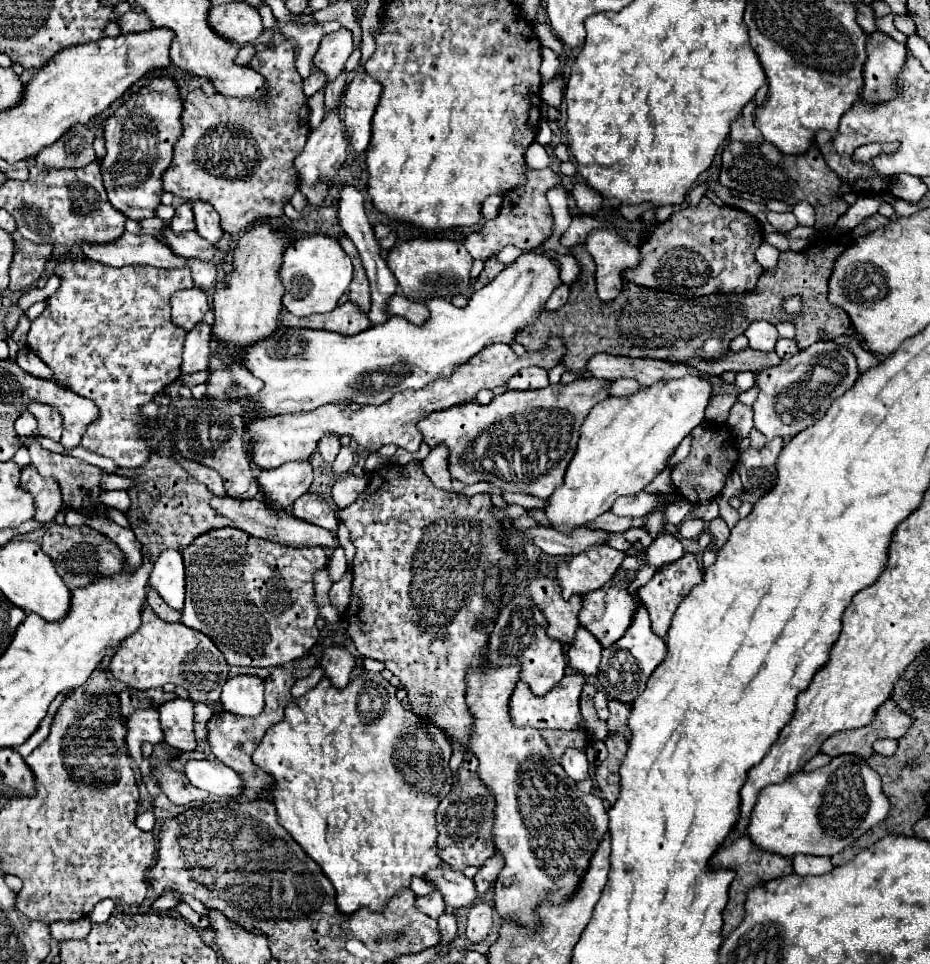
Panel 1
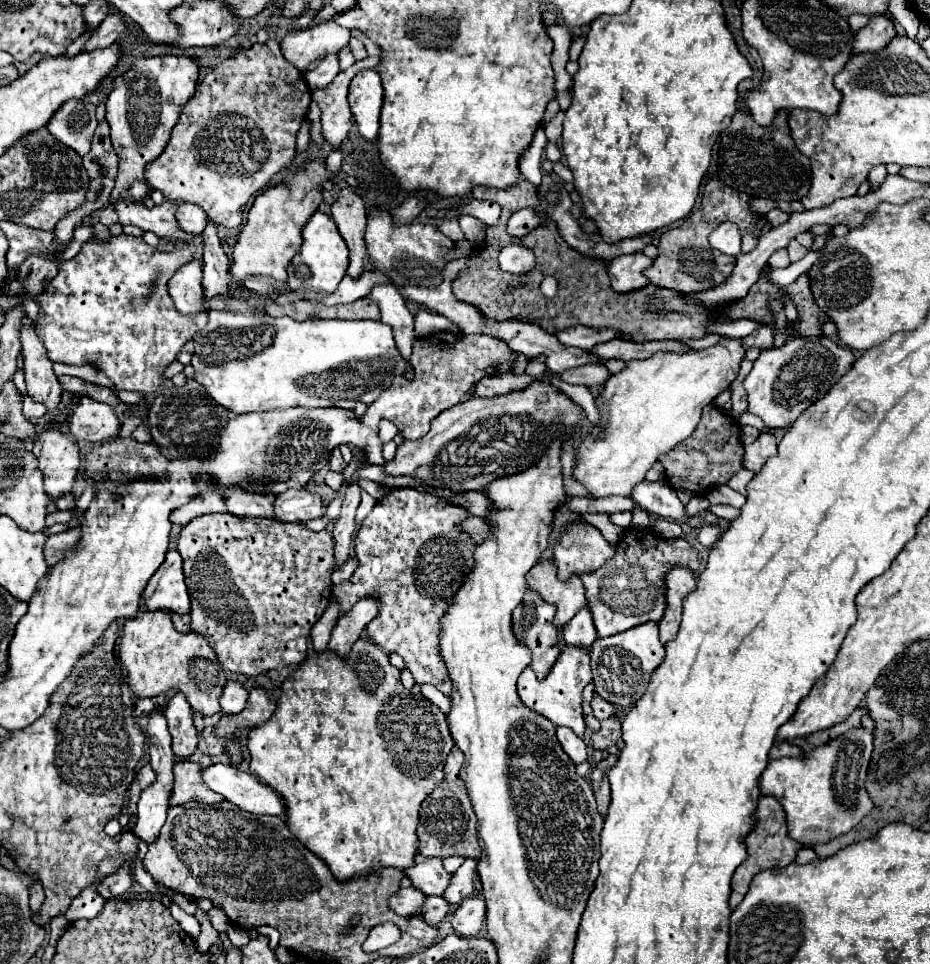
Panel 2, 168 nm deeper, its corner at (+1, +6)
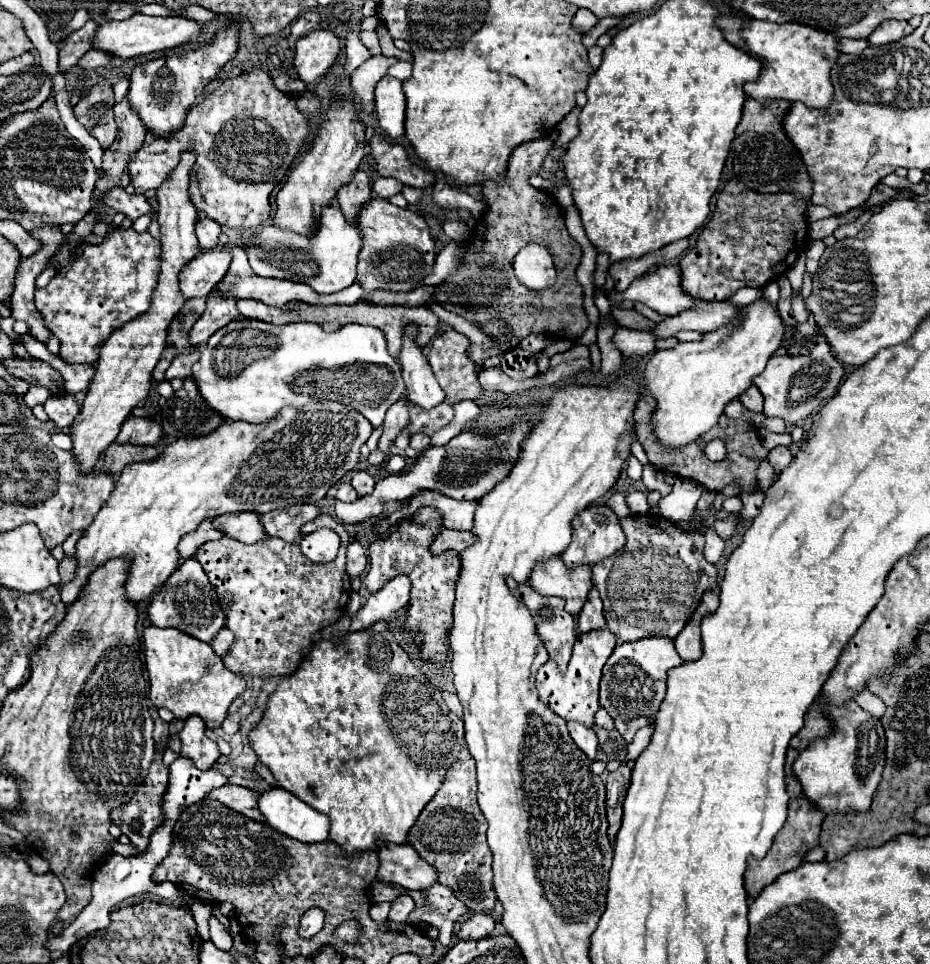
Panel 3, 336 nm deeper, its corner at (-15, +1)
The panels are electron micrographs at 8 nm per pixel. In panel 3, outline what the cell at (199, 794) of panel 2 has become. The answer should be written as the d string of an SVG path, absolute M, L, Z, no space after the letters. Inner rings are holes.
M226 783L218 789L212 789L204 799L216 799L216 801L224 803L226 807L230 807L232 811L238 811L256 821L264 821L264 817L260 817L260 811L256 807L256 791L252 791L248 787Z

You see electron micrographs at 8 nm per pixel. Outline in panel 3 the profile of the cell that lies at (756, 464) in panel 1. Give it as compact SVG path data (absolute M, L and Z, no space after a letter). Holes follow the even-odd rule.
M774 447L768 453L768 463L774 467L776 475L782 473L782 469L786 469L792 463L792 453L788 447Z

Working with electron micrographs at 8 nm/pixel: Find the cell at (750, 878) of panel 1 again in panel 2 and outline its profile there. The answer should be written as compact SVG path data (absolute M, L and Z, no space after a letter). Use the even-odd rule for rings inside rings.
M762 796L758 802L758 812L756 812L756 826L754 830L746 836L746 844L748 844L748 860L744 864L740 864L732 876L732 896L730 896L730 908L734 910L742 898L748 892L750 880L752 876L756 876L758 872L762 872L764 868L784 868L788 864L794 862L796 852L802 848L800 842L792 840L788 836L786 830L786 812L782 810L782 804L778 800L774 800L772 796Z

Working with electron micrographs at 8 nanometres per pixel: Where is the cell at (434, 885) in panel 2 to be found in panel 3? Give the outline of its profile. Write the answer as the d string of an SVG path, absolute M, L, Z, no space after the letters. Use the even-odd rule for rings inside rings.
M378 843L378 855L380 855L380 879L386 883L398 883L404 889L410 891L426 891L428 887L438 883L438 871L432 867L428 861L424 861L412 847L408 845L388 845L388 843Z

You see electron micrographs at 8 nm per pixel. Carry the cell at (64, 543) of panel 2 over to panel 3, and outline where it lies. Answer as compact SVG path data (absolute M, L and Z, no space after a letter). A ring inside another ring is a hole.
M64 555L64 559L60 561L60 577L62 577L62 583L66 583L68 579L72 579L72 571L76 569L76 561L68 555Z

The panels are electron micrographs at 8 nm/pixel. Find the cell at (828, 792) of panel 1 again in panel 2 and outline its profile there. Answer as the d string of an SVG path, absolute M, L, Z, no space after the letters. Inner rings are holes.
M860 726L860 730L850 730L848 734L814 748L804 758L778 758L768 762L760 778L760 790L762 794L774 796L784 806L788 832L794 840L802 844L828 842L852 830L872 810L874 804L864 788L872 738L874 736ZM848 776L850 788L846 788Z

